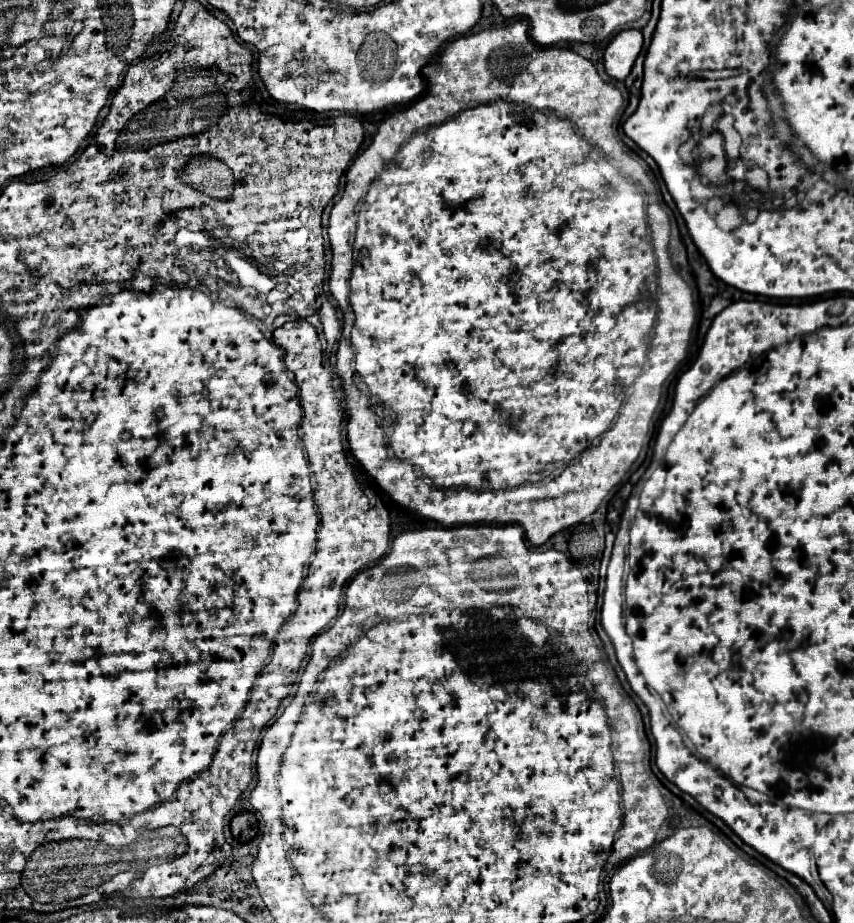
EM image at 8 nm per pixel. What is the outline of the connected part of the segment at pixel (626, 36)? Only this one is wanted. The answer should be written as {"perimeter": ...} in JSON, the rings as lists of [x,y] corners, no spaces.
{"perimeter":[[[624,30],[620,32],[604,52],[606,74],[616,80],[626,80],[632,72],[632,66],[642,50],[642,32],[640,30]]]}

